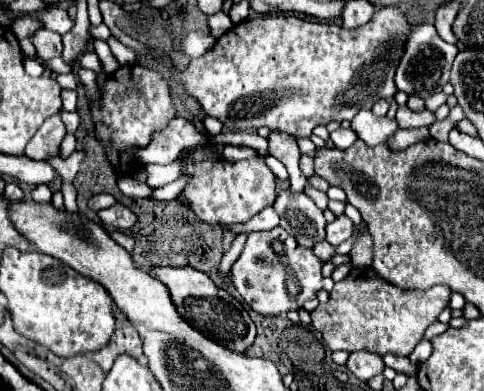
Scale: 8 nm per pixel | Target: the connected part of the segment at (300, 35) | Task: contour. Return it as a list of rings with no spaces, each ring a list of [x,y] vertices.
[[[392,6],[376,10],[368,24],[352,30],[338,24],[308,22],[288,14],[258,16],[232,26],[228,34],[218,38],[208,54],[192,60],[184,72],[176,68],[170,72],[172,78],[200,104],[202,112],[218,118],[228,130],[256,132],[266,126],[296,138],[308,138],[314,126],[332,120],[352,120],[360,110],[370,110],[376,100],[392,98],[396,94],[394,72],[404,50],[404,34],[408,34],[404,12],[392,10]]]

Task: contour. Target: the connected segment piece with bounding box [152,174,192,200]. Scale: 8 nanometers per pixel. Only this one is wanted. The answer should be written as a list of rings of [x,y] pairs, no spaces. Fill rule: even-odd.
[[[184,174],[182,178],[178,178],[178,180],[162,186],[162,188],[156,188],[152,200],[174,200],[174,198],[178,198],[178,194],[184,190],[184,186],[190,182],[190,178],[192,178],[192,176]]]

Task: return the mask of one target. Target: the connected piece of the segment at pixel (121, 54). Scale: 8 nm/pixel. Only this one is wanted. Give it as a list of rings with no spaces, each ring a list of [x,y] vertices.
[[[111,36],[107,40],[107,43],[121,66],[133,64],[135,62],[135,52],[131,48],[122,44],[119,40],[116,40],[114,36]]]

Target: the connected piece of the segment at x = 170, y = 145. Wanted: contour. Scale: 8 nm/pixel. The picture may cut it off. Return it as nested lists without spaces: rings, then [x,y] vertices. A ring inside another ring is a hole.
[[[172,118],[164,130],[158,130],[152,136],[152,142],[146,148],[136,150],[134,160],[140,164],[158,162],[158,164],[170,164],[178,160],[180,152],[188,148],[198,148],[206,144],[206,134],[198,132],[188,120],[184,118]]]

